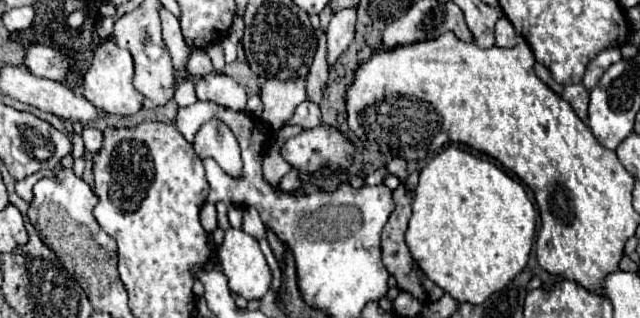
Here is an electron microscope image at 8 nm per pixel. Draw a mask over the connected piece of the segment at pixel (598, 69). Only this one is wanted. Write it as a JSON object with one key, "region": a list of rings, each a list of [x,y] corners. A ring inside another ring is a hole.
{"region":[[[606,47],[606,49],[602,49],[602,51],[588,63],[588,67],[586,67],[586,73],[584,73],[584,79],[582,79],[584,87],[586,87],[588,91],[592,91],[592,89],[596,87],[596,83],[600,81],[602,73],[604,73],[612,63],[616,63],[616,61],[620,61],[620,59],[622,59],[620,47]]]}

